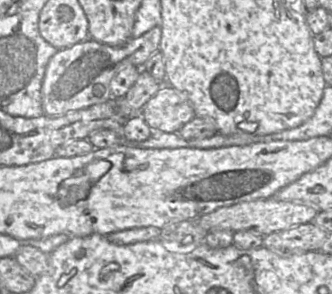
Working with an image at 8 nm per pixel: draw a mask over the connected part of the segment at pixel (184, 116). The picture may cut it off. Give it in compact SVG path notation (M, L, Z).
M162 85L140 113L156 133L177 133L196 113L188 97L169 85Z

